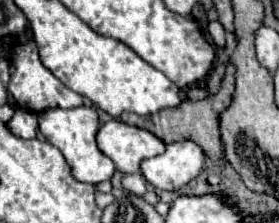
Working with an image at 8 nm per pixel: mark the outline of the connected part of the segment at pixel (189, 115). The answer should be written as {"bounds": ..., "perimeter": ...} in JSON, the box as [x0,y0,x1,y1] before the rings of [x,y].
{"bounds":[120,65,234,161],"perimeter":[[[228,65],[226,75],[222,77],[222,83],[220,83],[220,89],[218,89],[216,95],[210,95],[202,101],[184,99],[180,103],[180,107],[172,107],[168,111],[158,111],[156,115],[146,115],[146,117],[138,117],[138,115],[132,115],[132,113],[124,111],[124,115],[120,115],[120,121],[128,123],[128,125],[142,127],[142,129],[154,133],[156,137],[160,137],[164,143],[190,139],[190,141],[198,143],[212,161],[220,161],[222,159],[222,145],[220,145],[220,131],[218,131],[218,115],[230,105],[232,91],[234,91],[234,67]]]}

